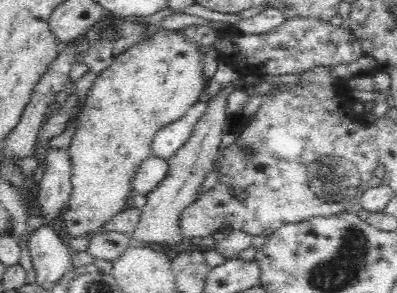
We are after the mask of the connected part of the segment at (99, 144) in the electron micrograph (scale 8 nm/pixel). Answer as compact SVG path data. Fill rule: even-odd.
M182 29L178 31L174 30L161 30L158 33L153 34L147 41L141 41L135 45L132 45L121 54L114 57L110 67L104 69L97 74L96 81L94 81L91 89L88 91L85 100L82 102L82 109L77 119L76 130L71 139L69 146L69 156L71 163L71 184L73 187L70 194L69 202L66 204L65 210L61 213L61 227L62 231L66 235L70 235L71 238L87 237L92 233L97 233L101 227L103 227L106 221L110 221L111 217L118 215L120 211L124 211L125 208L130 206L130 198L132 196L132 177L136 173L136 169L140 167L143 161L146 161L149 157L153 156L151 145L156 135L156 132L161 129L162 126L172 123L177 119L180 119L192 106L201 100L202 93L205 91L205 75L202 73L202 53L197 50L197 45L194 45L184 34Z

